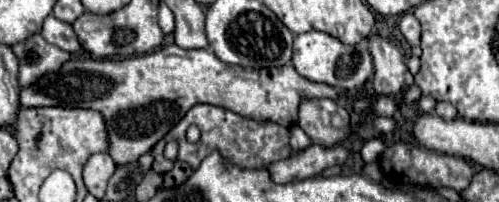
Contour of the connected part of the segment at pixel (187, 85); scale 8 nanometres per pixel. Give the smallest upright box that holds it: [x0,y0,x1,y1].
[21,44,339,166]

